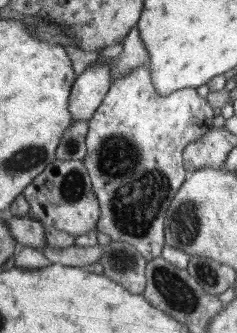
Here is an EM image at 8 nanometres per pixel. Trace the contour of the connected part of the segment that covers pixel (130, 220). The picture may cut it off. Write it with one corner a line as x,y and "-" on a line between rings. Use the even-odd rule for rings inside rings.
146,64
134,68
132,72
118,77
95,114
88,121
85,144
86,155
81,162
86,165
102,215
97,230
108,234
111,240
128,242
146,258
160,257
166,244
166,215
171,200
183,187
189,173
183,164
183,152
189,143
195,143
213,128
214,110
206,98
199,96
196,88
186,88
172,92
168,96
158,96
150,68

